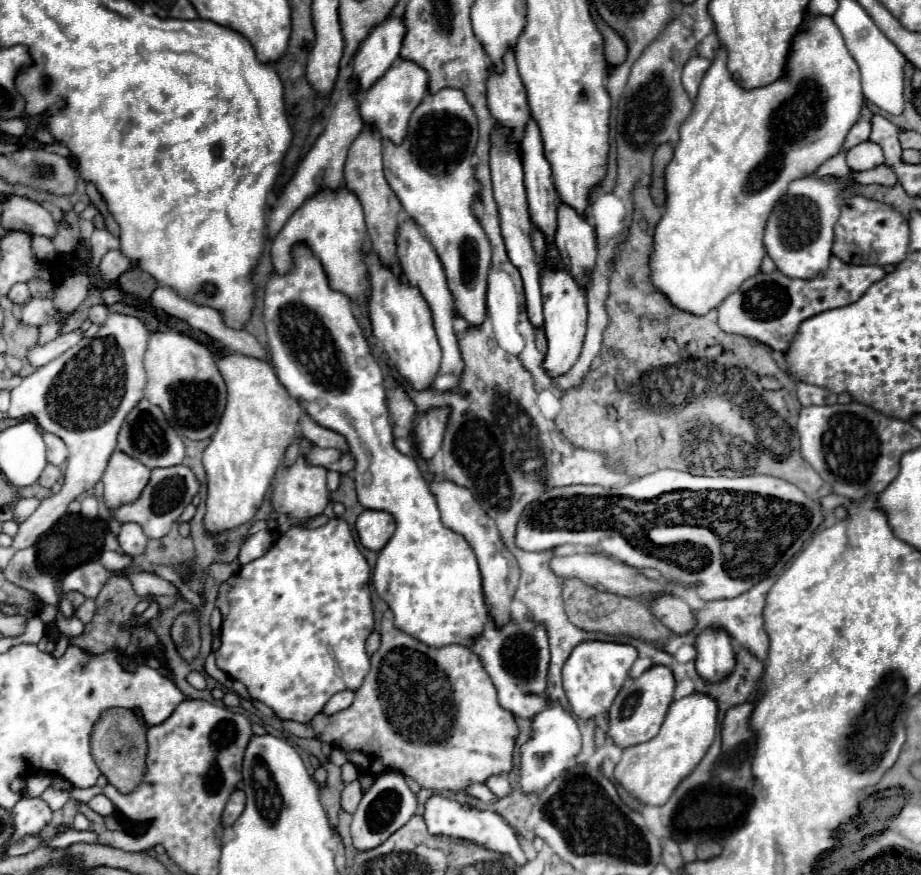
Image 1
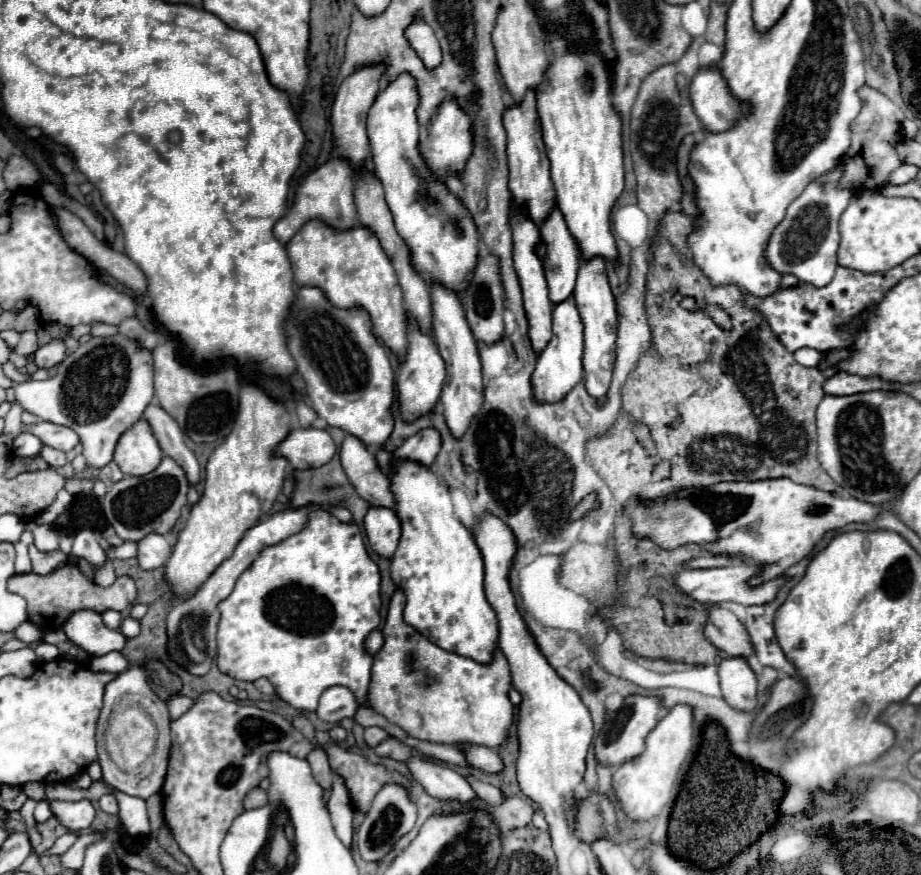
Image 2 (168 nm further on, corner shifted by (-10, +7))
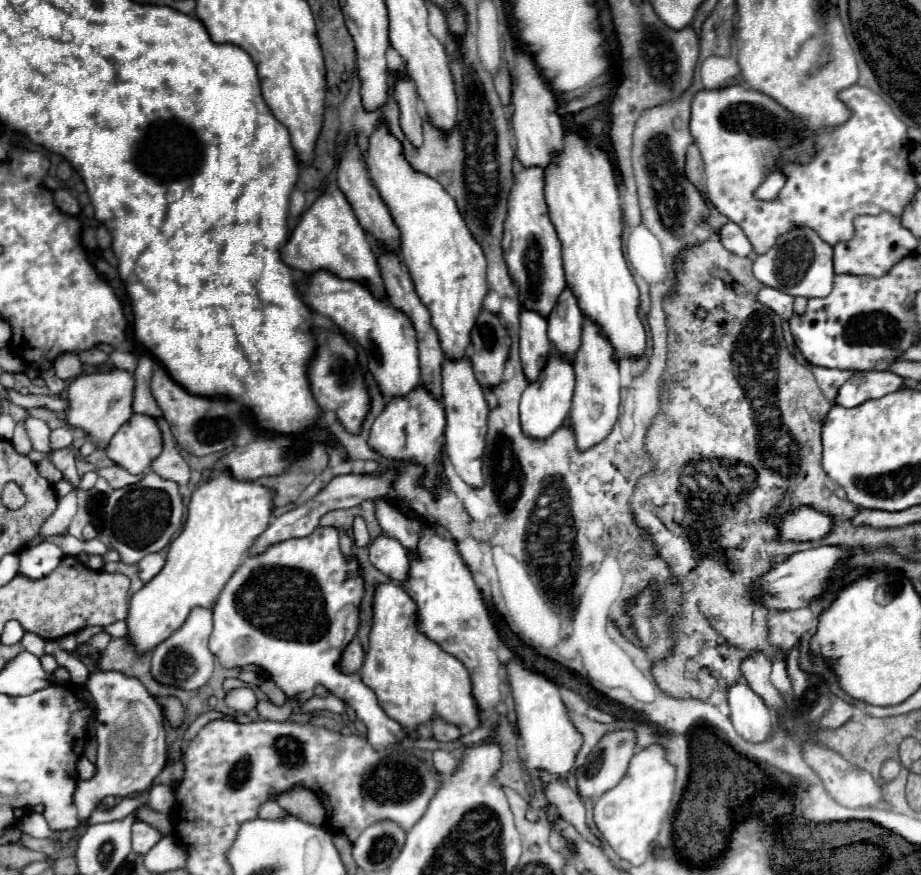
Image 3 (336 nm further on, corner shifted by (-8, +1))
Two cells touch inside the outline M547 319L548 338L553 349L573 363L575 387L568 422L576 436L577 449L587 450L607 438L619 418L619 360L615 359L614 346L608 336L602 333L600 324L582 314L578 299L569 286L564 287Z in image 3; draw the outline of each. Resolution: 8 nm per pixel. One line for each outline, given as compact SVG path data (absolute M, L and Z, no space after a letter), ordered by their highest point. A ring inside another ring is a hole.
M569 286L564 287L557 298L554 309L547 316L548 338L550 338L553 349L563 354L571 362L581 344L584 318L576 295Z
M585 317L582 326L581 344L574 356L573 373L575 387L569 419L576 436L577 449L587 450L607 438L619 418L621 381L618 373L619 360L615 359L614 346L604 335L600 324Z

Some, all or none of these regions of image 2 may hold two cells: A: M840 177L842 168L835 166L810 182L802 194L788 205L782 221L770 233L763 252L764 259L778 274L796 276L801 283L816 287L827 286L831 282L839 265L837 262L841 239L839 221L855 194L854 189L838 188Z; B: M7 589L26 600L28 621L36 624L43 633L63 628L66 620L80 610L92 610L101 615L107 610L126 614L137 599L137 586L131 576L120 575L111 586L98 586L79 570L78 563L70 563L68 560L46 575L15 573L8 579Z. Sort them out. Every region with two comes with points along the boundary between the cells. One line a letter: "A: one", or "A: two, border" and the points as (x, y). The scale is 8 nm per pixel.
A: one
B: one

